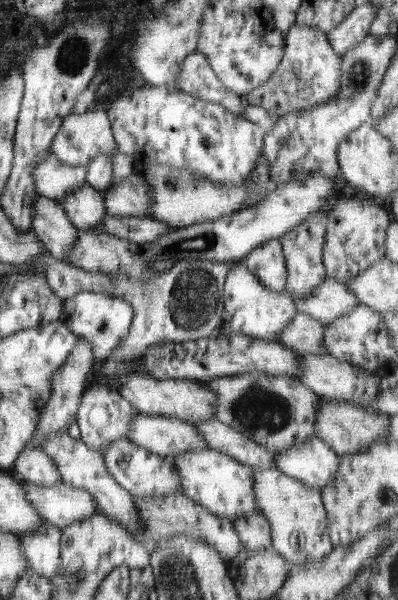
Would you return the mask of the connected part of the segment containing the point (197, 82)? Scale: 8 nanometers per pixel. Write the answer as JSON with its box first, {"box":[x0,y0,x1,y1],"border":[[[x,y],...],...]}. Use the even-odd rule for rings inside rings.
{"box":[174,51,249,116],"border":[[[195,51],[182,63],[174,88],[201,100],[219,103],[238,116],[243,116],[242,107],[249,103],[248,95],[231,92],[214,74],[206,55]]]}

